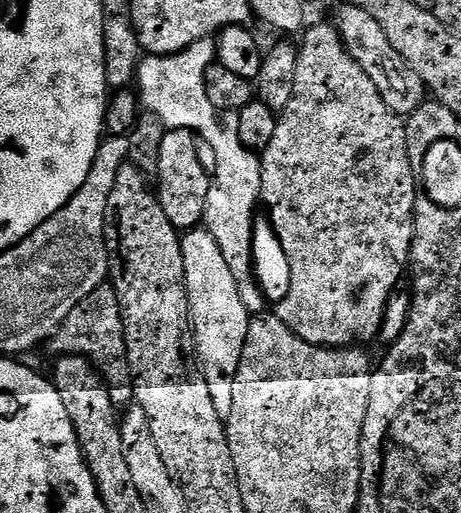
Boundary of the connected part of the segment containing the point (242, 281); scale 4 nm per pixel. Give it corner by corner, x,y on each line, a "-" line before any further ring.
202,39
179,52
143,57
138,64
136,90
147,111
156,114
167,128
193,130
214,153
210,195
206,201
204,229
220,244
220,253
236,280
240,296
251,316
267,313
268,301
254,276
253,232
254,209
259,209
262,196
262,159
240,144
238,120
223,116
208,98
204,89
204,72
213,65
217,45
213,39

